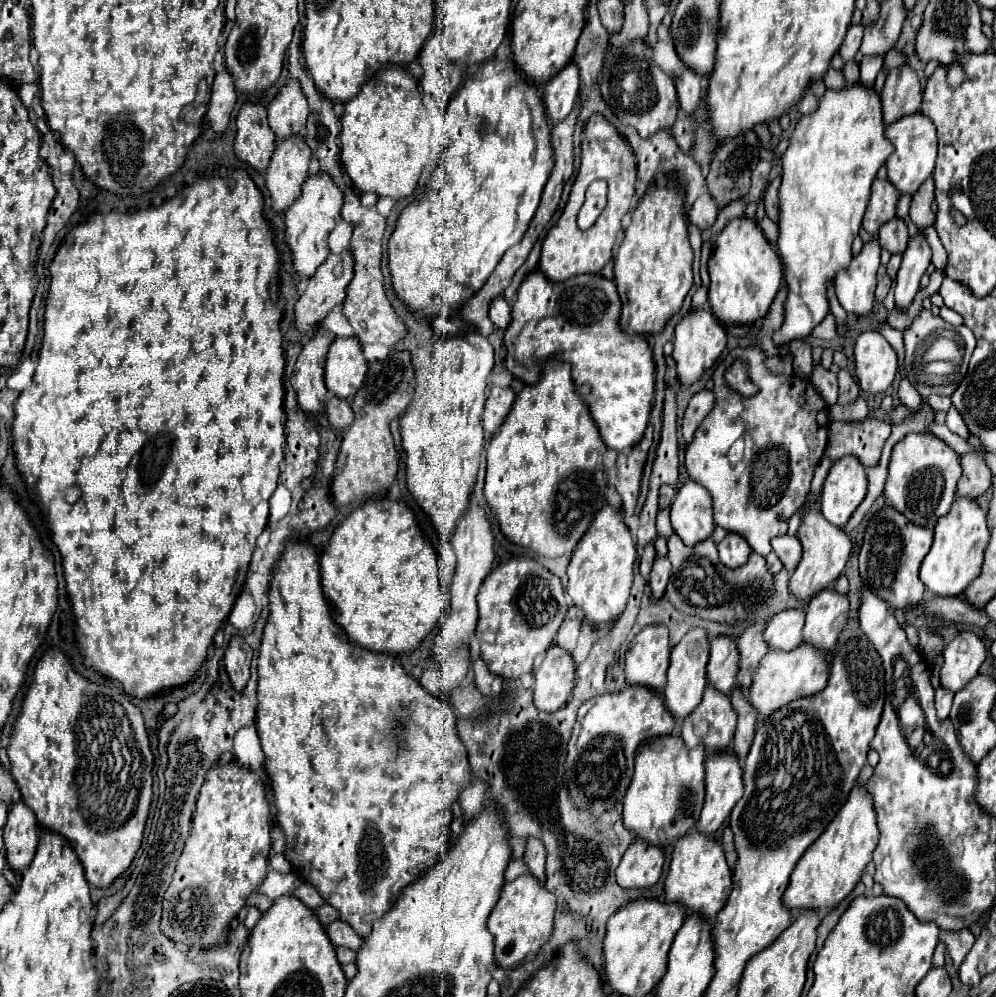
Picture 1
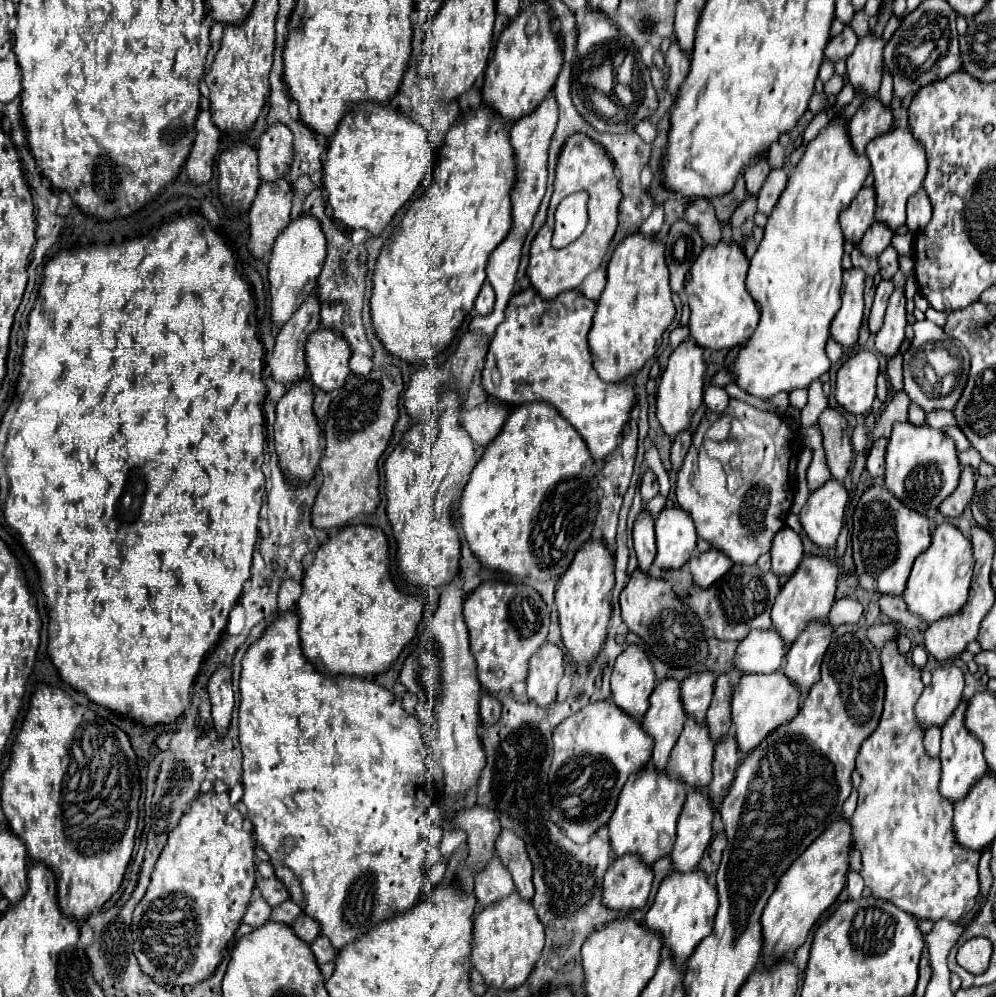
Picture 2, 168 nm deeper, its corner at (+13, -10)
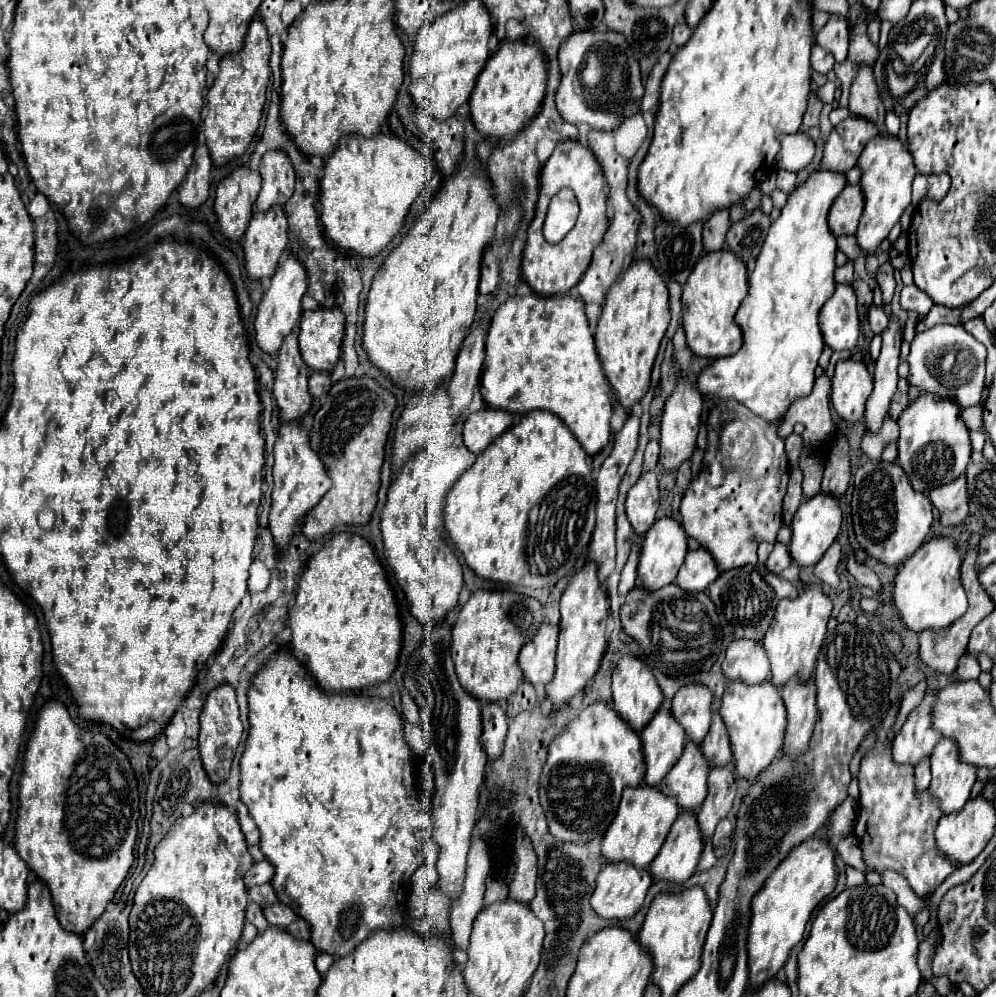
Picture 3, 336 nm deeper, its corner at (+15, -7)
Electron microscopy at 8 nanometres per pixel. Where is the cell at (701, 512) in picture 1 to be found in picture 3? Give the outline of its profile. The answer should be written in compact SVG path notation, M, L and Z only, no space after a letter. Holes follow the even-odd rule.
M671 517L655 521L649 527L649 531L645 533L645 541L643 541L643 547L639 553L637 577L641 581L641 587L647 591L657 591L657 589L673 583L677 577L677 571L685 559L685 553L687 553L687 535L685 535L681 523Z

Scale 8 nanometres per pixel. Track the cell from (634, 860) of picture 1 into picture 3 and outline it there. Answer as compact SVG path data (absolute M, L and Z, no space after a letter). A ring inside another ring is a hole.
M607 863L597 877L595 891L591 895L591 907L603 919L629 919L641 909L651 883L653 879L647 871L639 871L629 863Z

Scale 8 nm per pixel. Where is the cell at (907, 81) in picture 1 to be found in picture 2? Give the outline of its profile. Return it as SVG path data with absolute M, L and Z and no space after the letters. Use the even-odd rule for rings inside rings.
M875 96L875 100L865 100L861 104L861 108L855 112L855 116L849 120L849 138L851 138L855 152L865 154L865 146L869 144L869 140L889 132L891 128L893 128L893 110L889 106L885 106L877 96Z

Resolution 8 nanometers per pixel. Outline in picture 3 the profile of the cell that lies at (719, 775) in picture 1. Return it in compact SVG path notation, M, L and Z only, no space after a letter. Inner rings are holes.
M681 811L665 839L665 845L651 861L649 875L653 881L685 883L695 873L701 851L703 843L695 815Z

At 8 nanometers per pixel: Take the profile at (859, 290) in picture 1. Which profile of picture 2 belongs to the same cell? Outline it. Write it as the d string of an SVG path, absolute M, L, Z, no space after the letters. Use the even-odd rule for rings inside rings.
M861 268L843 270L843 304L831 322L831 336L841 346L853 346L857 342L859 328L863 322L863 282L865 272Z

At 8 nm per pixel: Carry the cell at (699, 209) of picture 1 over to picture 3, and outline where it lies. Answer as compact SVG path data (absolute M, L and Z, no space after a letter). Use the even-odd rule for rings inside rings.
M721 209L715 211L705 223L703 223L703 243L705 251L719 251L725 245L725 235L729 231L729 211Z

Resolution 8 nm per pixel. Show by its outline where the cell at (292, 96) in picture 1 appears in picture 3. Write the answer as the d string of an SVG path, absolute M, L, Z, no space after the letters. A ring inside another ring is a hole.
M271 151L261 161L261 193L255 201L257 211L269 211L293 195L295 171L289 157L283 151Z

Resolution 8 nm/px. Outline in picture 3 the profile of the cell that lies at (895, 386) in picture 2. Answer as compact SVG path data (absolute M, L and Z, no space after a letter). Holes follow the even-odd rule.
M899 379L899 387L897 387L897 393L893 395L893 401L891 401L891 409L889 409L889 415L893 421L897 421L897 417L901 415L901 411L907 407L909 399L907 399L907 379Z

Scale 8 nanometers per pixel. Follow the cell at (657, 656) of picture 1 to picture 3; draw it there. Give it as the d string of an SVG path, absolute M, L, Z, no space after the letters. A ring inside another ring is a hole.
M623 655L613 671L613 707L623 717L623 721L635 731L641 733L643 727L653 719L657 709L663 703L663 693L651 673L651 669L633 655Z

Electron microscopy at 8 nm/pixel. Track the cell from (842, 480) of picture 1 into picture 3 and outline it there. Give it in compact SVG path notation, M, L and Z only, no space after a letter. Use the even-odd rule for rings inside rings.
M819 493L815 497L807 499L797 509L797 513L793 517L793 523L791 523L791 531L793 531L791 545L789 545L791 559L799 567L811 567L811 565L815 565L825 555L825 551L833 545L833 541L839 535L839 529L841 529L841 509L839 509L837 499L833 499L827 493Z

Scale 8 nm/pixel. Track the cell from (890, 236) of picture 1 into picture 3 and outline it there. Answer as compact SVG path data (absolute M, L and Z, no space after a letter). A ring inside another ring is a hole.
M883 263L877 271L877 283L883 293L883 301L889 305L893 293L895 293L895 277L893 277L893 267L891 263Z

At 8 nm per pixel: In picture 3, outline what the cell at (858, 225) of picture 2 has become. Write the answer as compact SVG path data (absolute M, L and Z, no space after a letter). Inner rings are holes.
M847 185L841 195L833 201L829 209L829 229L835 237L853 235L857 231L861 213L863 213L863 191L859 185Z

